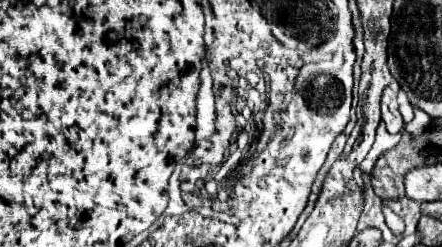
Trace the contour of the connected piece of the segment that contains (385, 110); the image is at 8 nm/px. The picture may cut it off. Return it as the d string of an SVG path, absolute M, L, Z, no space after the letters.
M386 87L382 91L382 121L386 123L386 129L390 133L398 133L404 127L404 119L398 109L398 99L392 87Z

